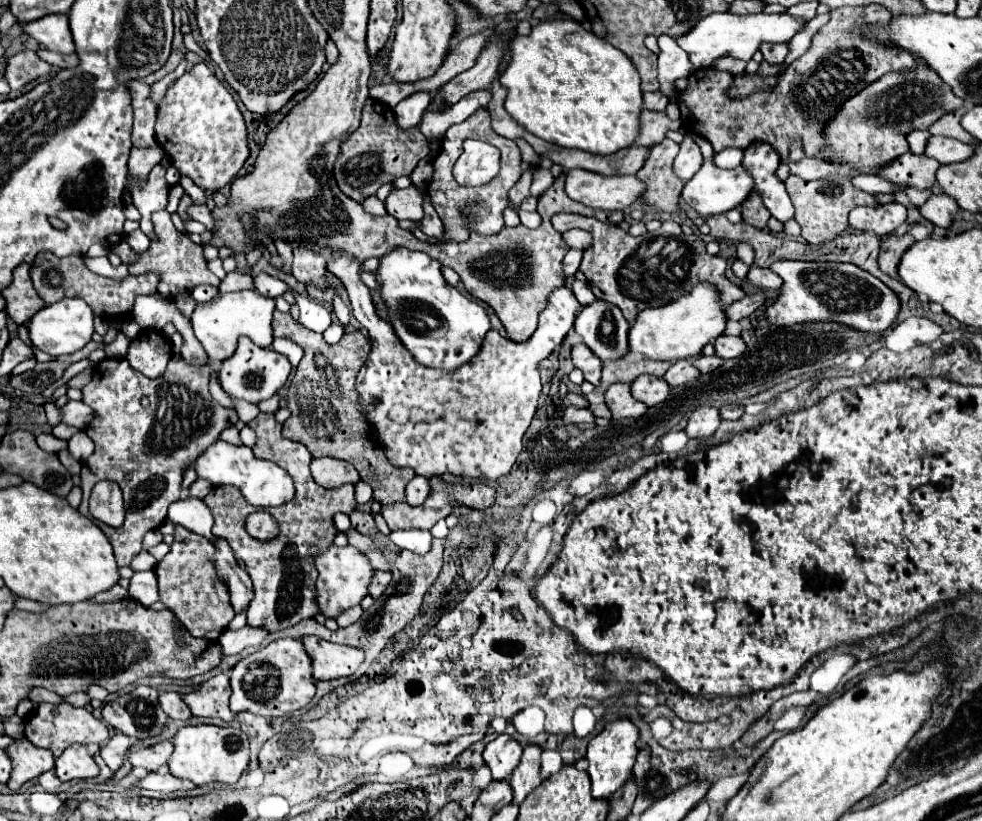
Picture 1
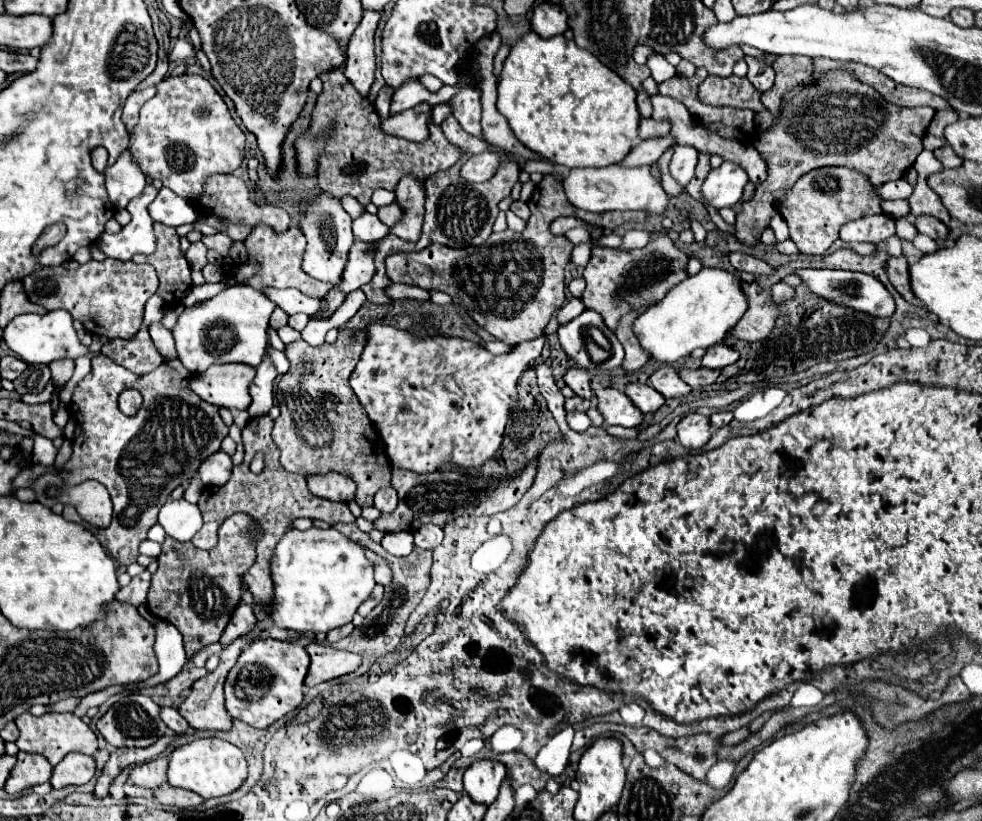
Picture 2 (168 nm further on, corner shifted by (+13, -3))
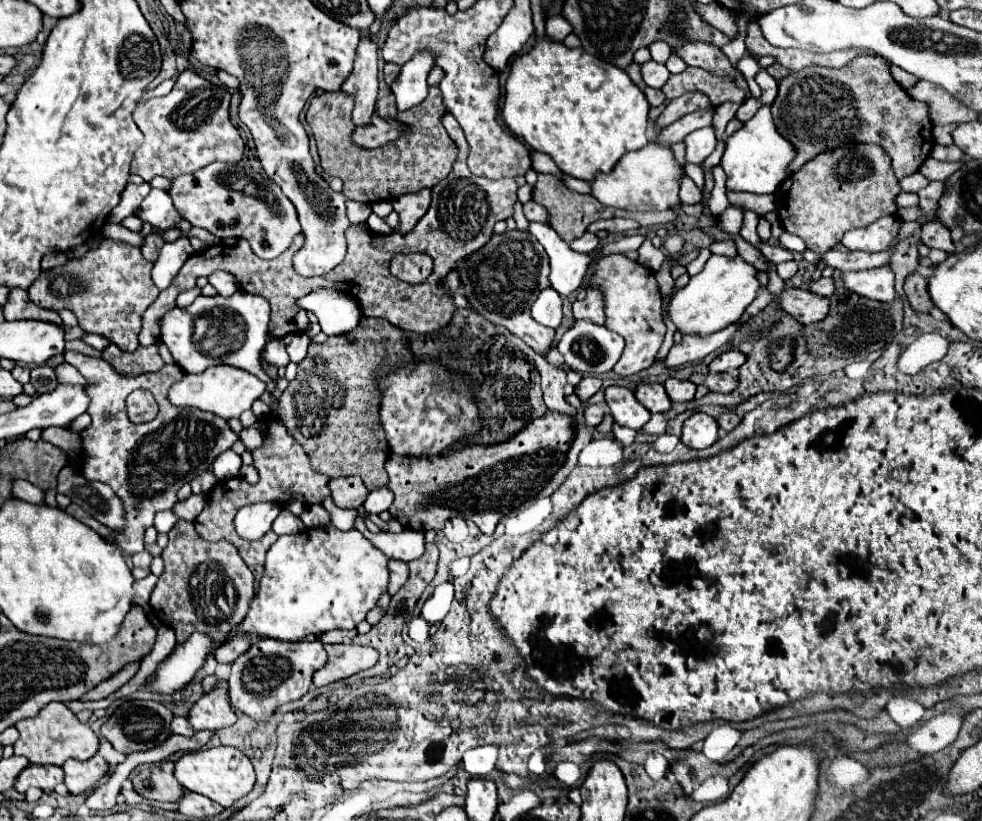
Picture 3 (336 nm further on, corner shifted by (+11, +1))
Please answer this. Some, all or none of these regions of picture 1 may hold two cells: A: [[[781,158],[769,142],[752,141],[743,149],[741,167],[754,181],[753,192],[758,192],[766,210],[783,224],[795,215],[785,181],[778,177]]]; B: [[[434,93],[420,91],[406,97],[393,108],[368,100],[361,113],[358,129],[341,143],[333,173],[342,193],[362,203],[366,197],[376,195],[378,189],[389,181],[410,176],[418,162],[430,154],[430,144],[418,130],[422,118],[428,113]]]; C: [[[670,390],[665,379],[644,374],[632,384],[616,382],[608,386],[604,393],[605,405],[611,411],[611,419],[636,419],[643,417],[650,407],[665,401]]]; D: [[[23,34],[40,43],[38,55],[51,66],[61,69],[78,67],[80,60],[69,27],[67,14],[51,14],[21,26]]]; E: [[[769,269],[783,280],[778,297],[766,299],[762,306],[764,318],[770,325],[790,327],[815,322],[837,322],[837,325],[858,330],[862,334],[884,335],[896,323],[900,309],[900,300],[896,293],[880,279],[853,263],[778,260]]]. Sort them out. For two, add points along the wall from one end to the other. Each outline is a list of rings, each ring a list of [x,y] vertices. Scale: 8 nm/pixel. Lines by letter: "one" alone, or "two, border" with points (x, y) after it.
A: one
B: two, border (393, 108), (395, 122), (400, 129), (417, 126)
C: two, border (631, 384), (631, 394), (648, 408)
D: two, border (41, 47), (63, 54), (75, 54)
E: one

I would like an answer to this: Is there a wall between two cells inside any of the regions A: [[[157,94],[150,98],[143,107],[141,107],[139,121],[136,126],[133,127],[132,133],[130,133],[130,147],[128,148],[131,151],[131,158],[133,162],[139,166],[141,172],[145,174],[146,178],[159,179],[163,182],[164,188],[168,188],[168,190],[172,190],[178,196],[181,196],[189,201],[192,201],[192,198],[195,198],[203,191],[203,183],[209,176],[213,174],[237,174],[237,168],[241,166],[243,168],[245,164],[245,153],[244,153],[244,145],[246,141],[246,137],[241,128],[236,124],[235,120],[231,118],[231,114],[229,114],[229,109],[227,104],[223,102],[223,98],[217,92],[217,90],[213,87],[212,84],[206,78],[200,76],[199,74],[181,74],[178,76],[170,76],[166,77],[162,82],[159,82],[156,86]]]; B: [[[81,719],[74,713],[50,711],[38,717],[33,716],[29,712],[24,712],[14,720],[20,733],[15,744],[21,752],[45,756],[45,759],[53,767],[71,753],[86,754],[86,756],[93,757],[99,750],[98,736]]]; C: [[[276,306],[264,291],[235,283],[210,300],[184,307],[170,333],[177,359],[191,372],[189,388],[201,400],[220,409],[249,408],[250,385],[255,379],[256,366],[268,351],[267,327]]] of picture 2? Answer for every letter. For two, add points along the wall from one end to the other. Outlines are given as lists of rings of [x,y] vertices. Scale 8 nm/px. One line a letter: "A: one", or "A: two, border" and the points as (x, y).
A: one
B: one
C: two, border (255, 367), (238, 362), (218, 363), (212, 364), (201, 373), (192, 375)

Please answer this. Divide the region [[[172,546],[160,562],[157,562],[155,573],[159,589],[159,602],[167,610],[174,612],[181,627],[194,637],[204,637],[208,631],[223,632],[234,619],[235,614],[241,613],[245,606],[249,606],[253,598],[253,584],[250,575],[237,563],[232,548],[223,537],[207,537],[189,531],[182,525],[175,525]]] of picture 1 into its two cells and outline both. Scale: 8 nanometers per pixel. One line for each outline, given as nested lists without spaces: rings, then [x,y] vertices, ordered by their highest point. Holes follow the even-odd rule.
[[[175,525],[172,546],[160,562],[155,573],[159,589],[159,602],[174,612],[181,627],[194,637],[204,637],[208,631],[223,632],[234,619],[230,594],[226,585],[214,570],[214,546],[207,537]]]
[[[211,536],[214,546],[214,570],[226,585],[230,594],[231,608],[235,614],[249,606],[253,598],[253,584],[250,575],[237,563],[232,548],[223,537]]]

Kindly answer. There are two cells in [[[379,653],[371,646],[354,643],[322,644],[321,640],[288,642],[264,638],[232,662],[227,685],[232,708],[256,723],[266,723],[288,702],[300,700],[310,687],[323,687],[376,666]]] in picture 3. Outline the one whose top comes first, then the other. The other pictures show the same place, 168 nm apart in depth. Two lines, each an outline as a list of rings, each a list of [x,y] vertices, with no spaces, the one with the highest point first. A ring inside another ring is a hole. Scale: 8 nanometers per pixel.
[[[264,638],[255,642],[232,662],[227,685],[232,708],[256,723],[266,723],[288,702],[300,700],[312,687],[312,677],[324,663],[327,653],[321,640],[288,642]]]
[[[354,643],[325,644],[327,663],[316,670],[312,677],[312,685],[323,687],[332,682],[342,680],[376,666],[379,653],[371,646]]]

